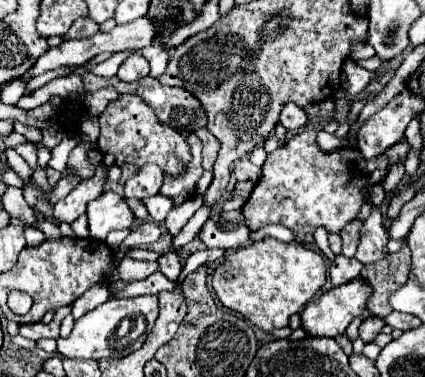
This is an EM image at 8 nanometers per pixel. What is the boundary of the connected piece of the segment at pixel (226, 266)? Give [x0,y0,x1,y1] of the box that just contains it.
[212,237,326,333]

